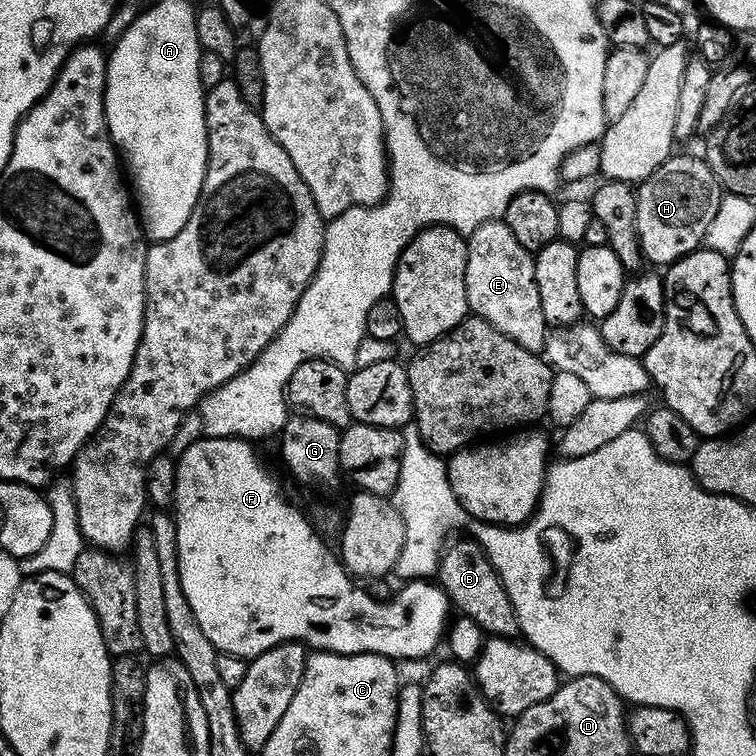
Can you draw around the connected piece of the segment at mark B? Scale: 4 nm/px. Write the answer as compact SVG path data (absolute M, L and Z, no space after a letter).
M471 538L454 540L441 552L438 569L438 583L448 595L449 605L459 615L473 619L482 632L488 636L519 637L521 631L516 611L502 586L499 574L494 570L492 563L488 561L487 554Z

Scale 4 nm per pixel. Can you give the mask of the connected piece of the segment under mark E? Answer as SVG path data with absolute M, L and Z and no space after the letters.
M503 219L491 220L482 226L478 226L478 230L474 230L467 237L468 257L466 258L466 298L471 315L480 316L486 322L490 322L490 326L494 326L494 330L502 330L502 334L506 334L506 338L514 338L514 342L518 342L518 346L522 346L530 352L537 354L543 353L544 342L550 335L550 325L544 319L542 314L542 302L538 298L538 282L534 282L534 256L528 249L522 246L522 242L518 242L518 238L514 238L514 234L510 234L510 226L506 226Z

